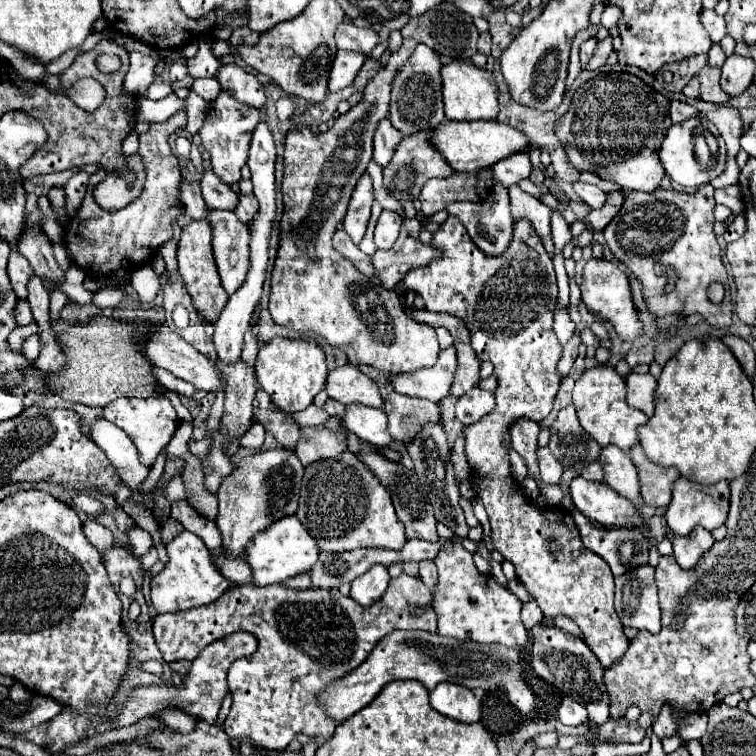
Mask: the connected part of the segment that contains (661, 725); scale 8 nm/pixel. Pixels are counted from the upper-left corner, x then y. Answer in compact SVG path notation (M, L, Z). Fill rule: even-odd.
M664 705L664 709L662 709L662 713L658 715L658 719L652 723L652 729L654 729L654 733L656 733L660 739L676 735L676 723L672 721L670 711L672 711L672 707L670 707L670 705Z

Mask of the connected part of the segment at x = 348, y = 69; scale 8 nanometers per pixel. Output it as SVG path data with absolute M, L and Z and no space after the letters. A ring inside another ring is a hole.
M338 51L336 59L332 63L330 69L330 77L328 77L328 89L330 91L338 91L348 87L354 77L358 75L360 67L364 65L366 55L364 53L354 53L354 51Z

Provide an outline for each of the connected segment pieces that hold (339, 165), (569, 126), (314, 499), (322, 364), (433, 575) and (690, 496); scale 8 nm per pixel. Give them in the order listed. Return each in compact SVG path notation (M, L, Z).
M404 39L402 47L390 55L388 63L382 65L374 79L364 87L362 101L356 103L348 113L340 115L332 129L314 135L308 127L296 127L288 131L284 141L284 217L280 231L280 249L272 269L270 315L278 325L290 327L302 335L324 337L332 347L338 347L346 353L350 365L370 365L382 375L402 375L432 367L438 361L440 351L434 327L424 323L420 325L410 315L406 315L400 297L386 287L380 287L378 281L370 281L370 277L362 275L348 259L334 251L330 239L336 231L336 225L346 215L346 207L352 197L352 189L356 187L356 181L366 173L366 167L372 159L372 137L378 123L388 117L392 81L396 79L396 73L400 73L404 63L412 57L416 45L418 43L412 39Z
M598 73L576 89L568 111L556 121L554 133L576 169L590 171L622 189L656 191L666 175L658 151L670 127L666 95L632 73Z
M350 451L340 453L336 459L320 459L306 465L296 517L302 525L316 525L320 551L350 551L358 547L400 549L406 541L390 493L358 455Z
M274 337L256 357L256 377L260 387L270 395L272 405L284 413L298 413L312 405L312 399L324 389L326 375L326 359L316 341Z
M422 561L422 563L420 563L420 579L424 581L424 585L426 585L432 593L436 591L436 579L438 579L438 573L436 573L434 561Z
M680 477L672 485L672 501L670 501L668 511L666 511L666 523L674 535L682 535L682 537L692 533L692 529L698 525L712 531L712 529L722 527L726 523L728 501L730 501L728 481L718 481L714 485L700 485L700 483L694 483L690 479Z

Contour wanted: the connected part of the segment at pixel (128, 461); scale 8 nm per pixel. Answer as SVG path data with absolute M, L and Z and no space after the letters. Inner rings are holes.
M98 419L96 425L92 425L92 441L108 455L122 483L130 487L134 495L138 495L140 485L150 469L140 463L138 451L130 437L116 425L108 423L106 419Z

